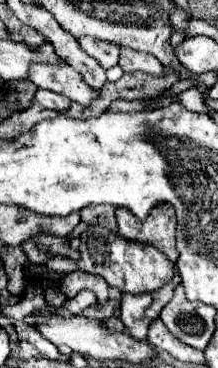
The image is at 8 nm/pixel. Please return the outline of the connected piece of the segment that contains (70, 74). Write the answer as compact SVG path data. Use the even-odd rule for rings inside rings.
M35 63L35 67L31 69L29 79L37 87L55 91L59 95L65 95L73 103L79 103L83 107L93 105L99 97L99 89L93 89L89 83L85 83L83 75L79 71L75 71L73 67L69 67L69 65L51 67L51 65Z

